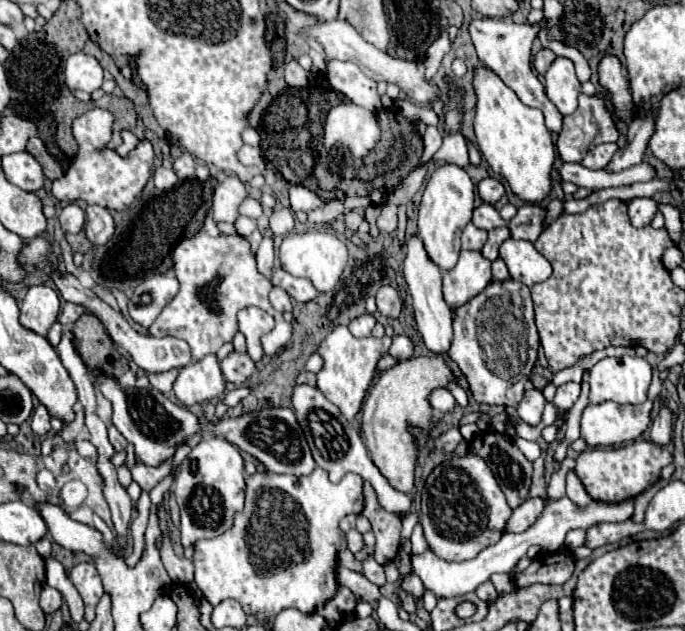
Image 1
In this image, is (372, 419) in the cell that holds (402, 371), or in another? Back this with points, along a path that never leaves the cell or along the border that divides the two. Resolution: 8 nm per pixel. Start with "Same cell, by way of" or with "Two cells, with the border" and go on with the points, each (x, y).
Same cell, by way of (373, 419)

